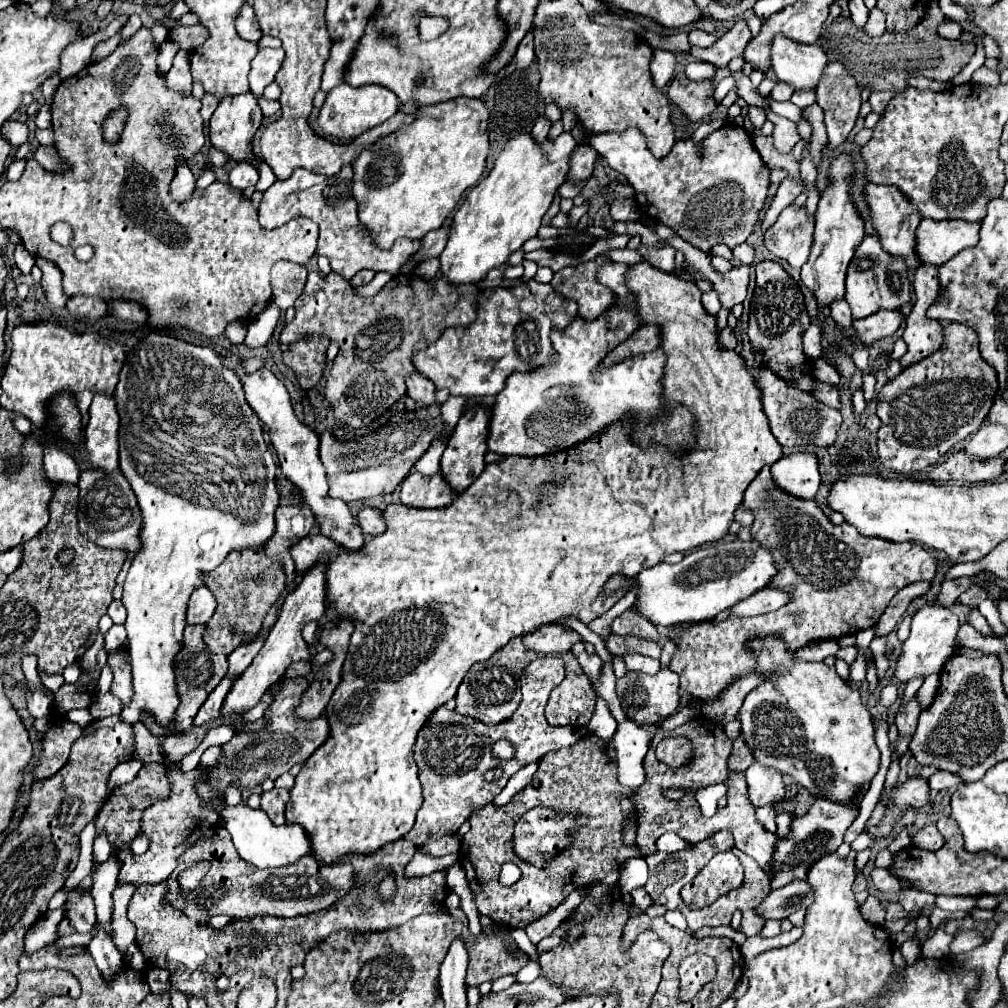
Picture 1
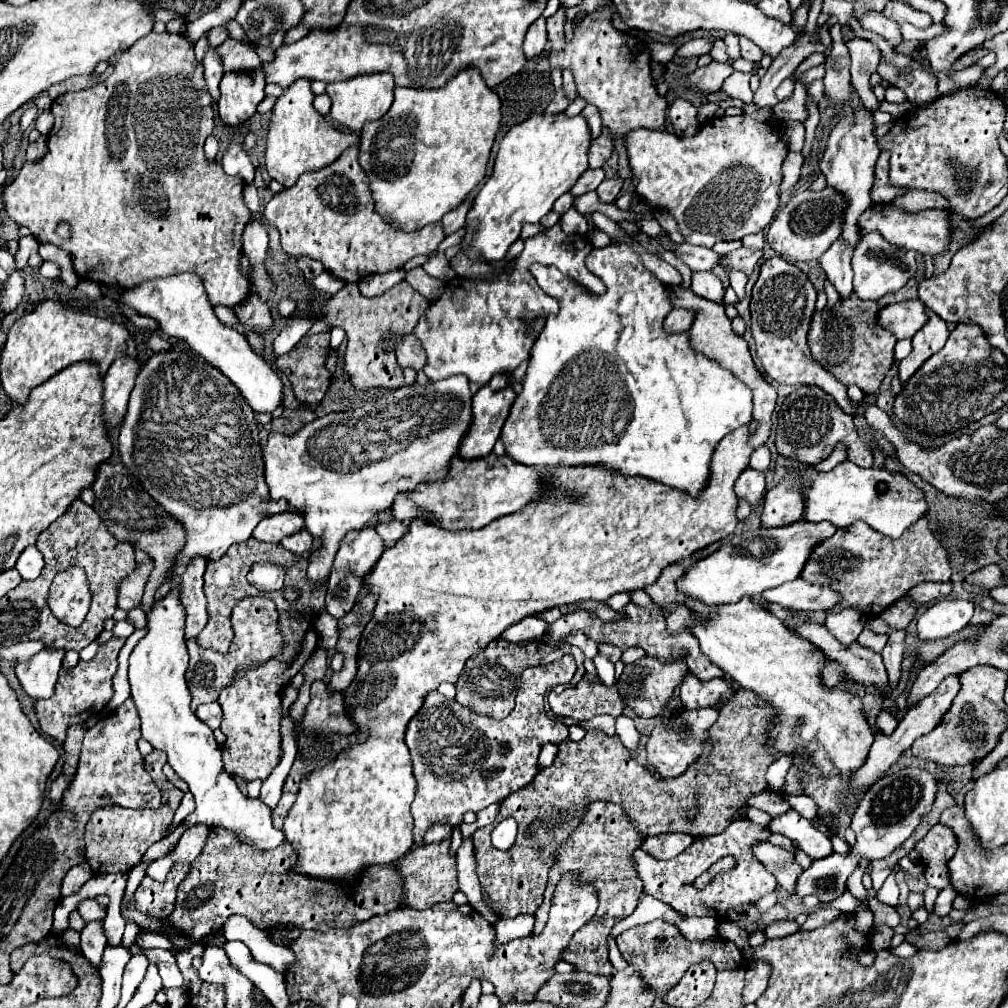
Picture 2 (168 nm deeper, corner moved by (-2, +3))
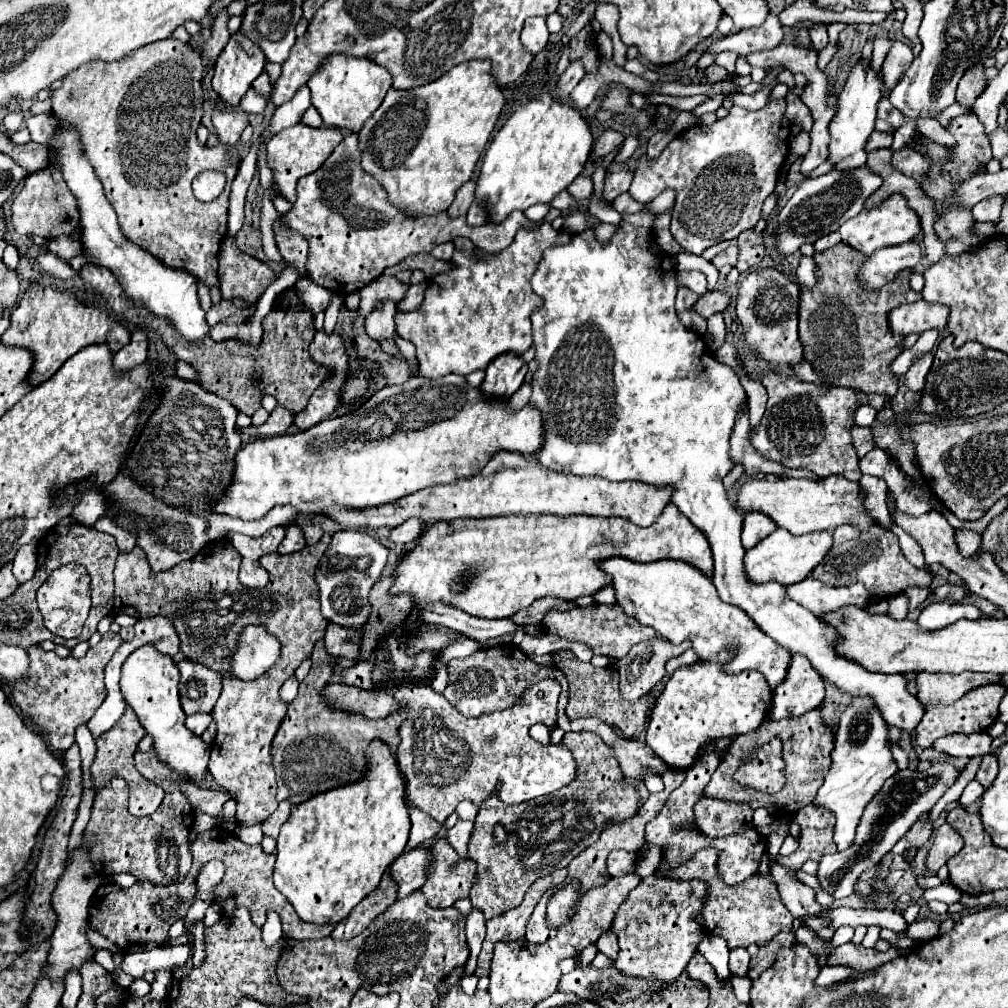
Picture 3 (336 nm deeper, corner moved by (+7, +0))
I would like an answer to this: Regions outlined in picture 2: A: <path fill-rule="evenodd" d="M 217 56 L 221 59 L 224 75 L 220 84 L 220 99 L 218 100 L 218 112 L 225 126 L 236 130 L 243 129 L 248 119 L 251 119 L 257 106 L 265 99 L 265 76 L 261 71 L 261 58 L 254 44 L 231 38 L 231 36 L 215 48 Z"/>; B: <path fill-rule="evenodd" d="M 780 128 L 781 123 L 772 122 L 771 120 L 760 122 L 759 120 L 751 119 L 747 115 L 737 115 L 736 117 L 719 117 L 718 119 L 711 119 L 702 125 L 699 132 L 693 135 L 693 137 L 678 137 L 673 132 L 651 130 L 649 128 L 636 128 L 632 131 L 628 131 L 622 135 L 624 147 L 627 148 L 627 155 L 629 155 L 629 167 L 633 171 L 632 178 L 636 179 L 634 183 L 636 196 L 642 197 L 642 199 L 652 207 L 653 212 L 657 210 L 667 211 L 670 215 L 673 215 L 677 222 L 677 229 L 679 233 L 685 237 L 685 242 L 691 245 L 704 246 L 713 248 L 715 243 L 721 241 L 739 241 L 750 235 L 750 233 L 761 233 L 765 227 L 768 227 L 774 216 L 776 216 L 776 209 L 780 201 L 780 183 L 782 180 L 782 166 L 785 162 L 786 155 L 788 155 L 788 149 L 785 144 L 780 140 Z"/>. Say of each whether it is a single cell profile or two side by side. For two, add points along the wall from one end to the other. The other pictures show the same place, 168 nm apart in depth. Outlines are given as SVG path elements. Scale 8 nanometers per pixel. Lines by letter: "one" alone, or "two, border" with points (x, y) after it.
A: two, border (259, 68), (242, 72), (229, 71), (224, 73)
B: one

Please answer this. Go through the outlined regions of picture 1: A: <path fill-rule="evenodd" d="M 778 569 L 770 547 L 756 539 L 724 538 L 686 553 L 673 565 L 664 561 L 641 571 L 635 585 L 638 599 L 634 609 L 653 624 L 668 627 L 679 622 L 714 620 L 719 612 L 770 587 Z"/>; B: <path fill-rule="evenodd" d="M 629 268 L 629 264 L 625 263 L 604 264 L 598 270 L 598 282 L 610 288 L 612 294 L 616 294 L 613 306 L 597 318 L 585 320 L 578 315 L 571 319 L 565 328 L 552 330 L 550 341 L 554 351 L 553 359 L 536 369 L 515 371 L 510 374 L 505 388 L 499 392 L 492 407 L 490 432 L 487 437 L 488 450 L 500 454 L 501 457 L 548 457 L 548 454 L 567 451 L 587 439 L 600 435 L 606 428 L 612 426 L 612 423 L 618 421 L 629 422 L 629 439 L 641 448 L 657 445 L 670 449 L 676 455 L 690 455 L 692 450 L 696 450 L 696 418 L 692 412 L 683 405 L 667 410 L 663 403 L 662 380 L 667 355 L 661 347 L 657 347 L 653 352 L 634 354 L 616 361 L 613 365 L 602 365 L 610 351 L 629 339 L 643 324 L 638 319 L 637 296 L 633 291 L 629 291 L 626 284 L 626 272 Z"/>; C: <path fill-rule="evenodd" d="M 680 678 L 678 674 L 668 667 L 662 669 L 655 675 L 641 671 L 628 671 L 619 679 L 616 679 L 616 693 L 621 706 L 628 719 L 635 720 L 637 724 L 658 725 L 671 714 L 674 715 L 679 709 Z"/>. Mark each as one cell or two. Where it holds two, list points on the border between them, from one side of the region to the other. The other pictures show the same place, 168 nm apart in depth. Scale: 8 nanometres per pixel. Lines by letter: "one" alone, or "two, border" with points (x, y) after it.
A: one
B: one
C: one

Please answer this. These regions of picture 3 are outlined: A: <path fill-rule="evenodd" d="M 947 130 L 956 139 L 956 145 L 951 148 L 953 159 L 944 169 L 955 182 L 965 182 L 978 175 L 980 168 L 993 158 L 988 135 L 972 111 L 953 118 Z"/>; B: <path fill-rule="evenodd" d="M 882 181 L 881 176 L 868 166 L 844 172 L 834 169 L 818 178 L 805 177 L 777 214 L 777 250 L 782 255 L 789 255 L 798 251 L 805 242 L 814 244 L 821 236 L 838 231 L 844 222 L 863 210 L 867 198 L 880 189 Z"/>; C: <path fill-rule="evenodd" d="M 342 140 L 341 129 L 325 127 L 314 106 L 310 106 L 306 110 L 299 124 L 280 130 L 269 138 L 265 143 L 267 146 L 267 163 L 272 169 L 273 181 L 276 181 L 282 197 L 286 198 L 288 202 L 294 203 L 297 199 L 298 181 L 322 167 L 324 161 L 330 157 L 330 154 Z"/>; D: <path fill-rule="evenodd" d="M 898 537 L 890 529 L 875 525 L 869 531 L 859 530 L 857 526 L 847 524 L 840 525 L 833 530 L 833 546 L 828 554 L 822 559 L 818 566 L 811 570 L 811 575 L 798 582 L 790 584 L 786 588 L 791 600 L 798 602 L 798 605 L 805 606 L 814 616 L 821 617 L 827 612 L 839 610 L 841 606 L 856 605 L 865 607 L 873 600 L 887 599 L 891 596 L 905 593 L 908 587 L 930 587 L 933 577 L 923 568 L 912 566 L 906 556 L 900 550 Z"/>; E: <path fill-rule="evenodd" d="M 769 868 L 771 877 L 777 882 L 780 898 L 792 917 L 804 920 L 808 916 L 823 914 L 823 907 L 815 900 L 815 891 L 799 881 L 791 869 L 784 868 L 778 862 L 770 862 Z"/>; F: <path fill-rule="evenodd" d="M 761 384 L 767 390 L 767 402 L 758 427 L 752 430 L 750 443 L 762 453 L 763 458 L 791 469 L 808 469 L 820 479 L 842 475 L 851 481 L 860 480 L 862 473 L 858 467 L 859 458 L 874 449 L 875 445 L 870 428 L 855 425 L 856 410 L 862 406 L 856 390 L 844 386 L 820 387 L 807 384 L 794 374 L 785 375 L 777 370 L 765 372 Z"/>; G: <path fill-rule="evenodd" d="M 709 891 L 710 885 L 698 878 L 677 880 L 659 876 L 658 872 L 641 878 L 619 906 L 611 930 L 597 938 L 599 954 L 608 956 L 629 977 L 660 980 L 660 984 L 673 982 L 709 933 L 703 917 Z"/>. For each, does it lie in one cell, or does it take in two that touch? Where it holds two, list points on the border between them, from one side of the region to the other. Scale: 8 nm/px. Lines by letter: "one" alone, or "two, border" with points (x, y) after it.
A: one
B: one
C: two, border (300, 121), (311, 127), (323, 126)
D: two, border (810, 576), (824, 583), (836, 586), (848, 585), (859, 581), (870, 591), (874, 599)
E: one
F: two, border (855, 425), (850, 432), (856, 454), (859, 457)
G: two, border (611, 928), (617, 936), (618, 950), (615, 961)

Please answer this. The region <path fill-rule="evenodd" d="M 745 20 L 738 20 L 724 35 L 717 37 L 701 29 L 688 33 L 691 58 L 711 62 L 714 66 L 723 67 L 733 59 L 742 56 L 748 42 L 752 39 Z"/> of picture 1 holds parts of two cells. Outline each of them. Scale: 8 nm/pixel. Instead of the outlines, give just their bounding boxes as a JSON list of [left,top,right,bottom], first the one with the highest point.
[[690,20,752,67],[688,29,717,49]]

